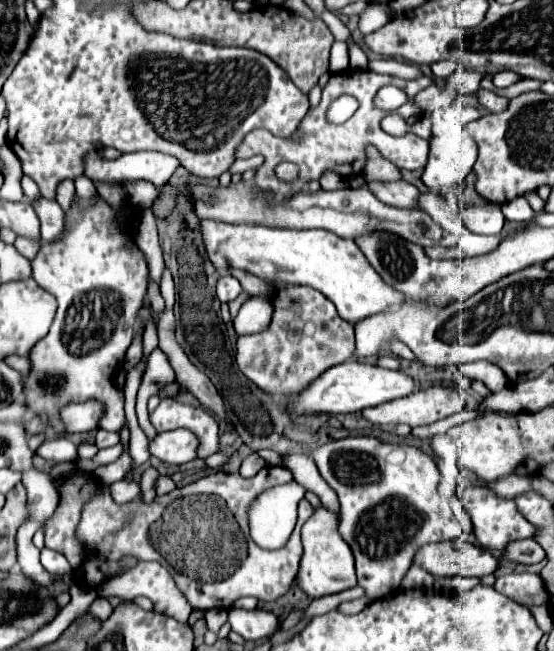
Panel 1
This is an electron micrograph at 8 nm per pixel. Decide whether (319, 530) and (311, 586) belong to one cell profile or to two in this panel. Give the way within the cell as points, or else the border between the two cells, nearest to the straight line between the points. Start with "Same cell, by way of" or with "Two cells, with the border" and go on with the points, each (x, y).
Same cell, by way of (315, 570)

